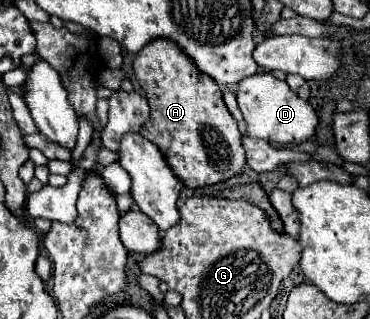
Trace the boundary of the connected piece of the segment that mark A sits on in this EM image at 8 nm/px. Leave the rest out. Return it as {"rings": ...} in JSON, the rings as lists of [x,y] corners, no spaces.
{"rings":[[[149,42],[135,56],[133,70],[151,106],[151,116],[141,126],[139,134],[163,152],[167,164],[183,186],[203,188],[243,172],[247,166],[245,148],[241,144],[243,134],[223,102],[221,88],[213,78],[199,74],[175,42]]]}

